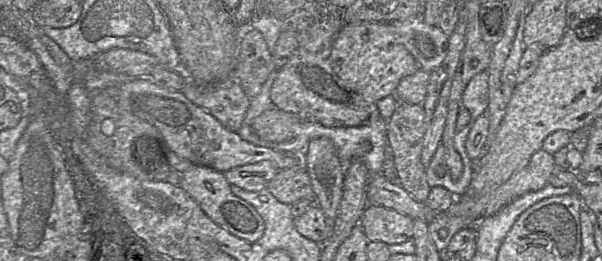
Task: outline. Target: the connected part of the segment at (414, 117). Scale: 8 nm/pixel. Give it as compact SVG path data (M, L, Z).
M397 103L391 117L386 121L387 146L391 150L396 169L396 182L417 202L424 203L430 187L421 162L422 141L425 132L425 114L421 105Z

